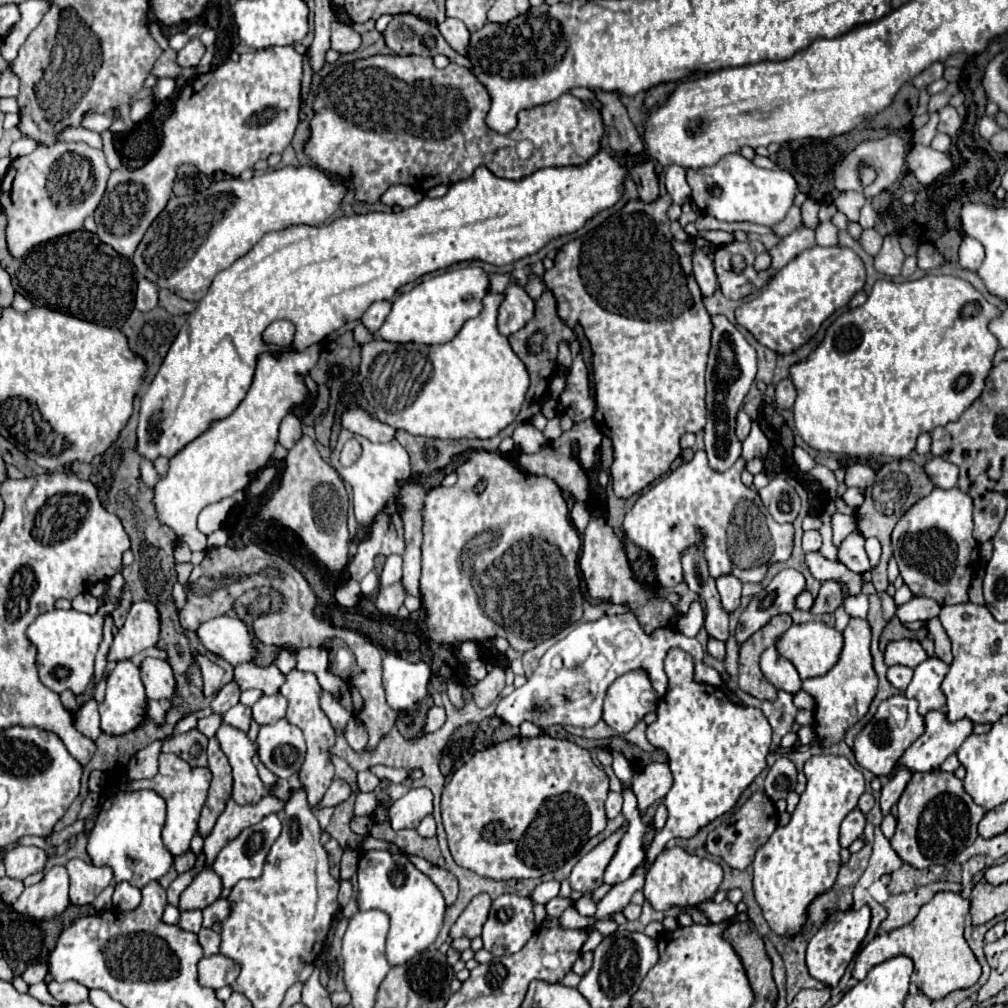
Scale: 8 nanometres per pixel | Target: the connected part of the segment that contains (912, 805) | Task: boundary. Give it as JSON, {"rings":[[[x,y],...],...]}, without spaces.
{"rings":[[[914,773],[898,801],[898,827],[890,839],[892,849],[916,869],[946,865],[978,837],[978,823],[986,811],[964,791],[954,773]]]}

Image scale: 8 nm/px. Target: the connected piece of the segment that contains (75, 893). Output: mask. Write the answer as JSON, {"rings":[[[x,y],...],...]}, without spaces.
{"rings":[[[82,859],[68,861],[66,869],[70,875],[70,901],[74,905],[92,903],[92,899],[98,897],[114,879],[110,867],[96,867],[92,863],[84,863]]]}

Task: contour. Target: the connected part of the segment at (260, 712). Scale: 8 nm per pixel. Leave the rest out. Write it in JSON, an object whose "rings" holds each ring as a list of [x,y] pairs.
{"rings":[[[272,695],[272,697],[260,697],[252,705],[252,717],[258,725],[272,725],[286,713],[286,697],[284,695]]]}

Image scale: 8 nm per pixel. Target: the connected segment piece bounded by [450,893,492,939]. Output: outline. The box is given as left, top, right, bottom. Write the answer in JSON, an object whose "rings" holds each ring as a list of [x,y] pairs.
{"rings":[[[480,893],[476,895],[470,905],[462,911],[462,915],[458,917],[458,921],[452,925],[450,929],[450,937],[468,937],[468,939],[474,939],[480,935],[480,929],[488,917],[488,911],[490,911],[490,903],[492,899],[486,895],[486,893]]]}

